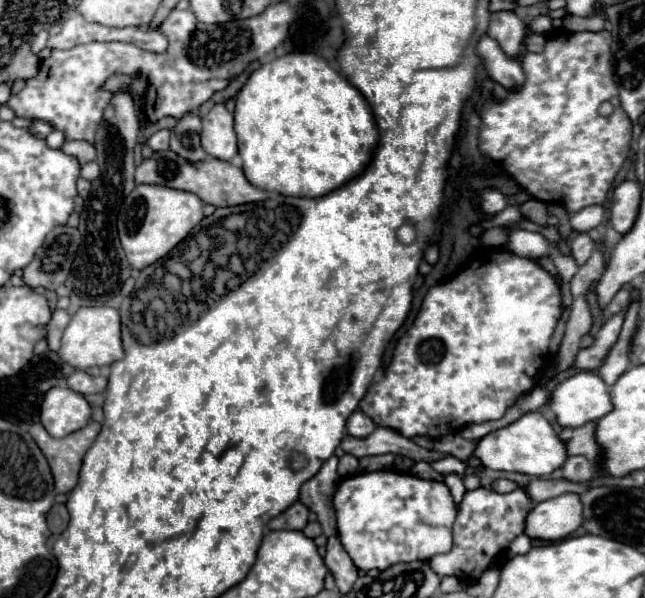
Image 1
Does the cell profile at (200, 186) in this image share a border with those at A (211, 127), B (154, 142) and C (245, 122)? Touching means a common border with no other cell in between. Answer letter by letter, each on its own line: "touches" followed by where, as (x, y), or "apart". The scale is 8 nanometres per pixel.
A: touches (220, 159)
B: touches (160, 150)
C: touches (251, 181)

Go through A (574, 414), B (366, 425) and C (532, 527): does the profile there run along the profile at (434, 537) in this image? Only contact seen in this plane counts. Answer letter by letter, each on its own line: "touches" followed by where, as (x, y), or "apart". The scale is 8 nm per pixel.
A: apart
B: apart
C: apart

